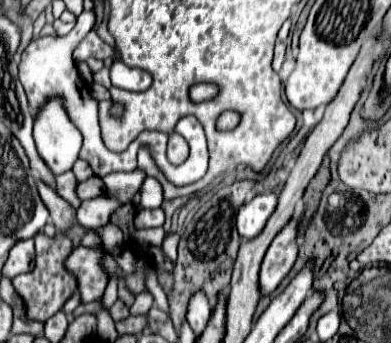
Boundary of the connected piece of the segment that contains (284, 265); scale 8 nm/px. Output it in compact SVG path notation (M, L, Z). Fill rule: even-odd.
M295 214L285 228L271 242L259 272L261 294L271 294L281 280L289 274L297 260L297 228L301 222L301 214Z

